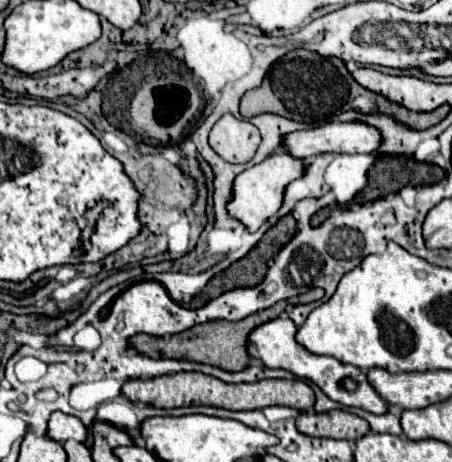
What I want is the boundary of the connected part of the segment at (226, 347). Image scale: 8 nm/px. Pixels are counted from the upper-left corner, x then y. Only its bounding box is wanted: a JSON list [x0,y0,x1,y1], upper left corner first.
[131,302,287,372]

